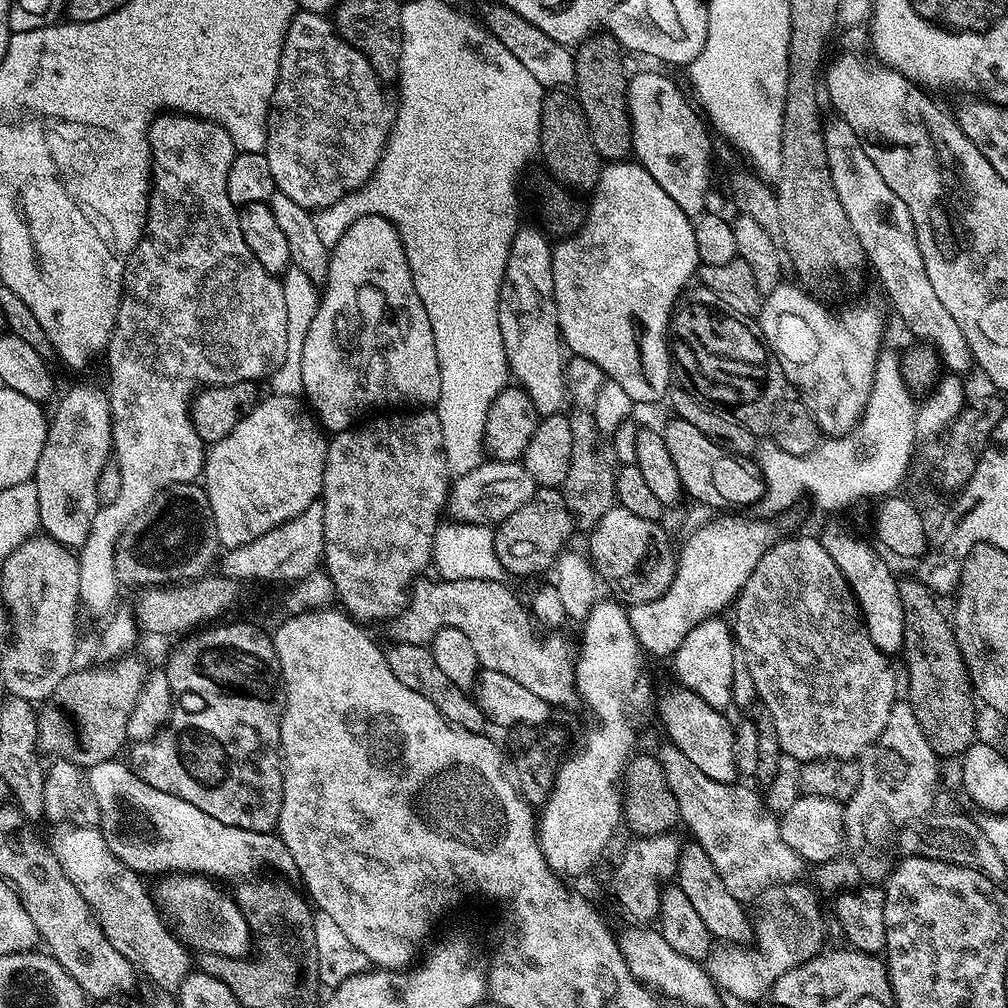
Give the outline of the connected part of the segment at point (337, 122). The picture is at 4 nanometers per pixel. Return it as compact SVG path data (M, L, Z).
M297 11L293 15L288 33L284 39L284 49L280 55L280 77L276 79L276 93L272 96L274 105L274 123L268 130L268 141L264 145L262 155L268 163L268 170L272 175L272 182L275 191L281 192L290 201L297 204L298 207L305 210L323 210L328 205L334 203L348 192L355 192L357 189L363 189L374 173L379 169L380 157L385 155L386 145L390 135L390 127L394 122L394 110L388 106L388 98L384 94L381 77L376 75L372 69L372 63L360 53L360 49L350 46L340 37L336 31L333 21L327 15L318 12Z

